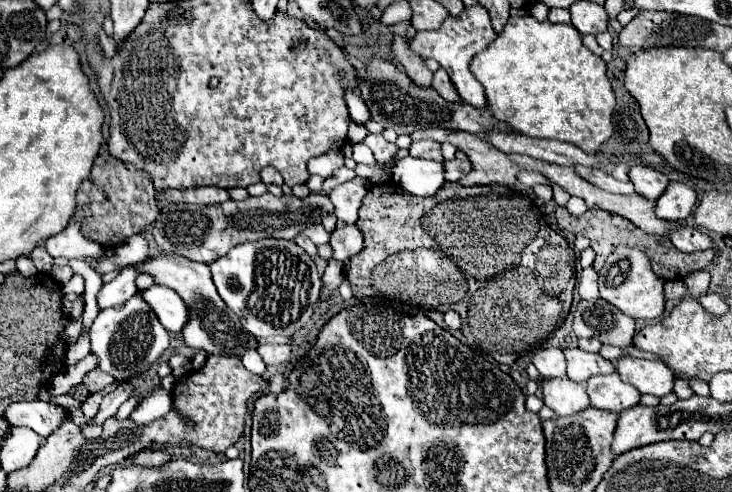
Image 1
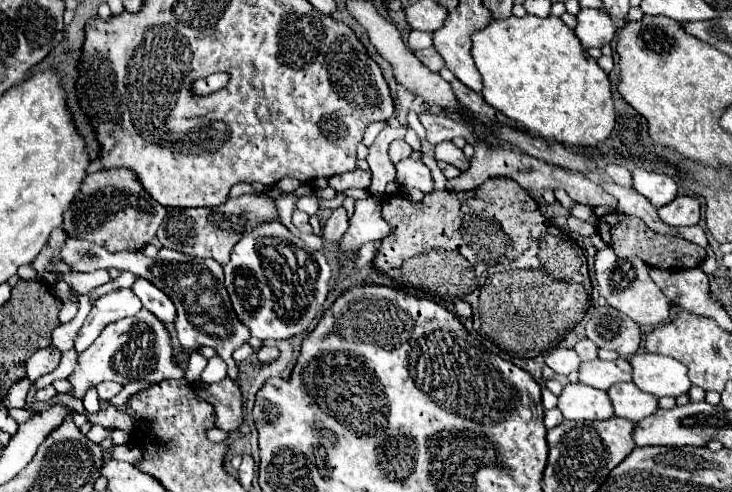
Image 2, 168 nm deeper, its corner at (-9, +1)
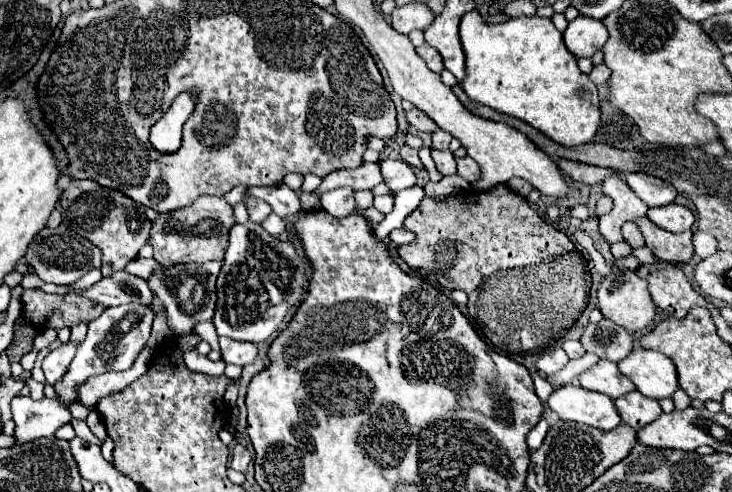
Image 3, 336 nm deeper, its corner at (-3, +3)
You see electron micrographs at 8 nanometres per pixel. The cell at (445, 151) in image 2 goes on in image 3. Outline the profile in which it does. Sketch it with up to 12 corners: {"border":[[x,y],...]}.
{"border":[[465,156],[457,160],[457,174],[469,184],[481,178],[479,164]]}

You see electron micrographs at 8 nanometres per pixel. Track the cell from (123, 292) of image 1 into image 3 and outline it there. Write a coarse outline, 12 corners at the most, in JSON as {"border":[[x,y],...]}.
{"border":[[61,344],[43,358],[45,378],[55,384],[67,372],[77,346]]}

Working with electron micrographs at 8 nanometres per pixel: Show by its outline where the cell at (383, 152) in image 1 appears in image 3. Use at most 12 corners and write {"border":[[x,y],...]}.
{"border":[[401,146],[399,156],[409,166],[423,168],[417,150]]}

